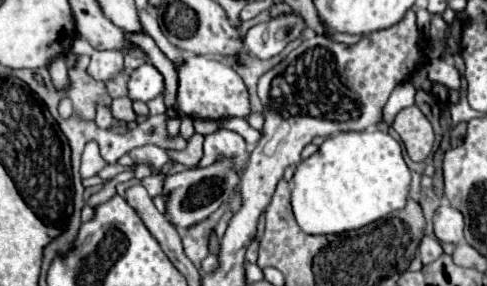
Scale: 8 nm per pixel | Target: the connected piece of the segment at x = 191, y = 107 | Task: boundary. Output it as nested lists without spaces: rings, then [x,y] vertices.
[[[189,56],[181,66],[175,68],[179,76],[177,106],[181,114],[199,120],[221,120],[227,116],[247,118],[251,114],[249,92],[231,64],[209,56]]]

